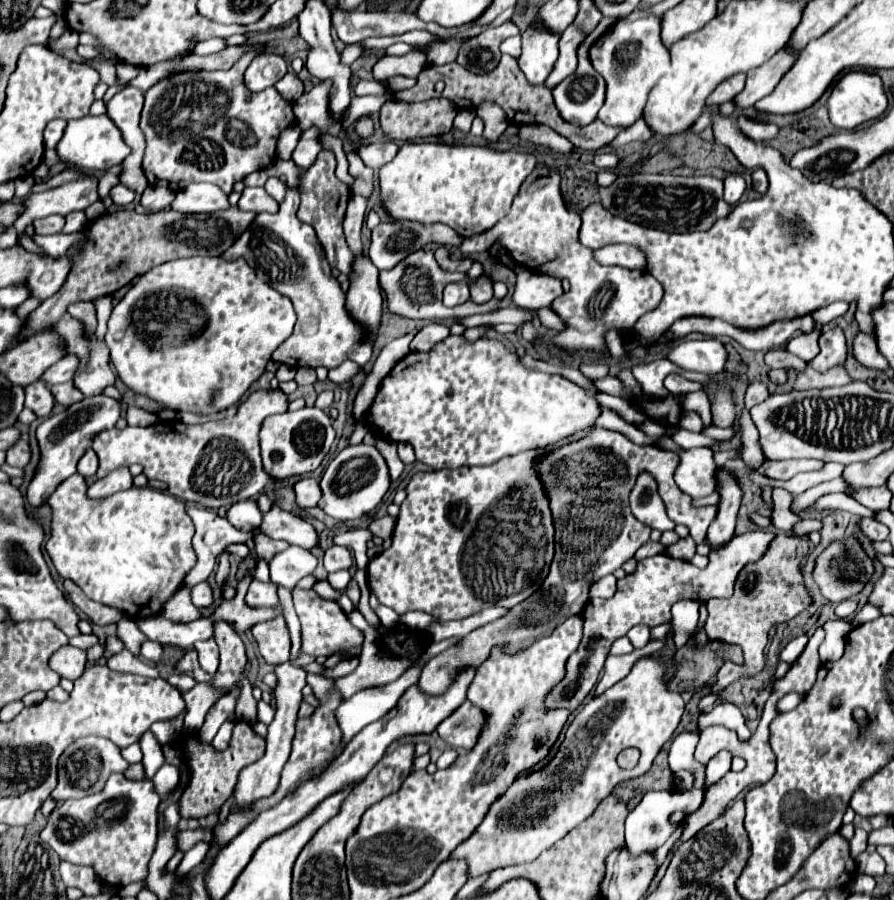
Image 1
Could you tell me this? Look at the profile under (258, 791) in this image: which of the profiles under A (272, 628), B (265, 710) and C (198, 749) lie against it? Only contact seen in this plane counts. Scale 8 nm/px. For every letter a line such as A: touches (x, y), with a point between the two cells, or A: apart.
A: touches (281, 662)
B: touches (273, 716)
C: touches (248, 765)

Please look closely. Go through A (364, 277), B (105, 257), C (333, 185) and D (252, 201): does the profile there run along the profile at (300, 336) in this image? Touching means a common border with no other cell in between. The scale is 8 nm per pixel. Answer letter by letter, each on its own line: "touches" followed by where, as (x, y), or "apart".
A: touches (356, 319)
B: touches (238, 237)
C: touches (309, 225)
D: touches (269, 212)

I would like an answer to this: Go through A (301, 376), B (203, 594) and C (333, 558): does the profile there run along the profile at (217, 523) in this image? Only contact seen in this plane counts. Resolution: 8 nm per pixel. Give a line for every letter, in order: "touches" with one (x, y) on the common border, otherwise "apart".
A: apart
B: touches (198, 583)
C: apart

